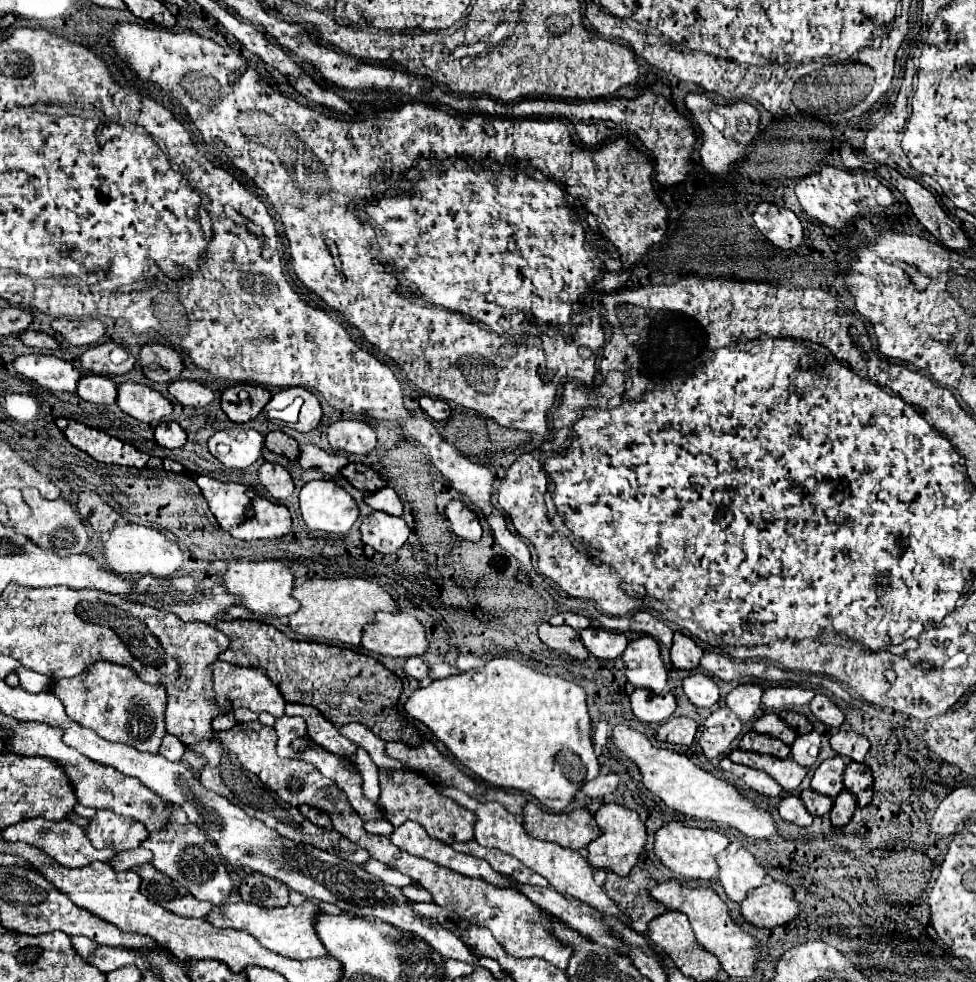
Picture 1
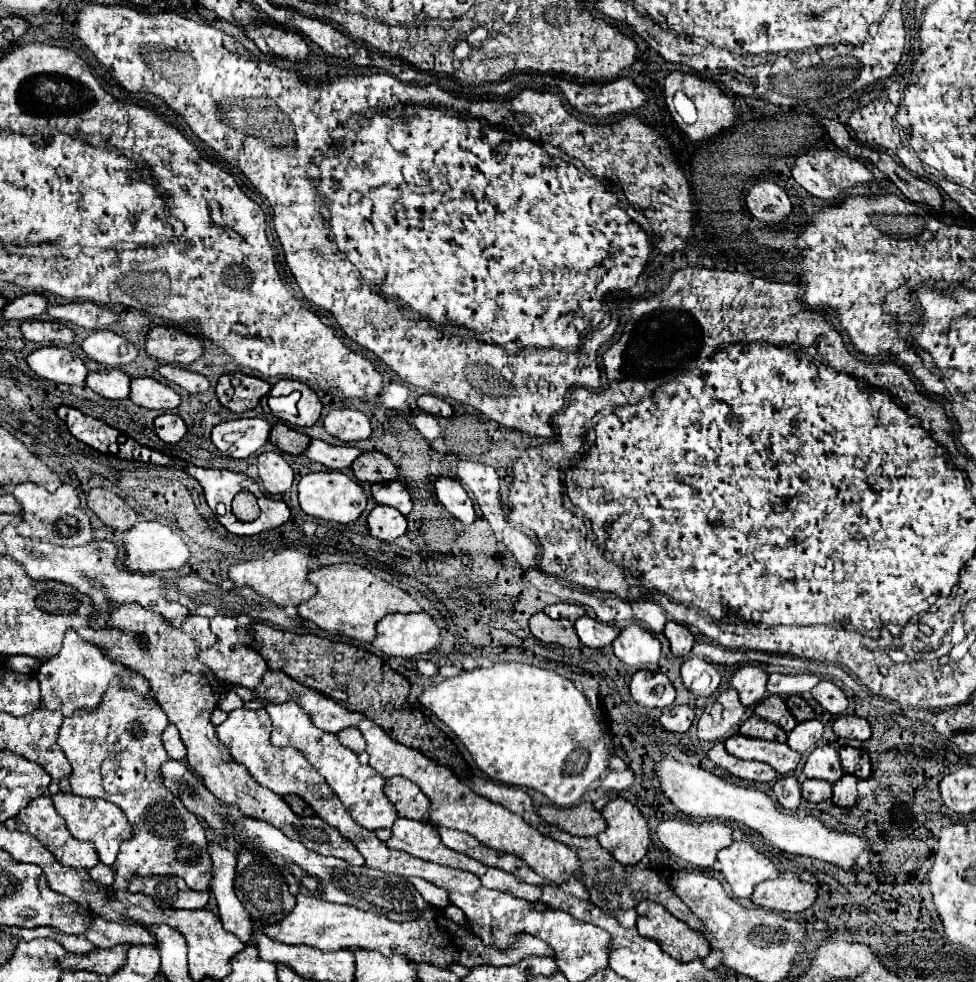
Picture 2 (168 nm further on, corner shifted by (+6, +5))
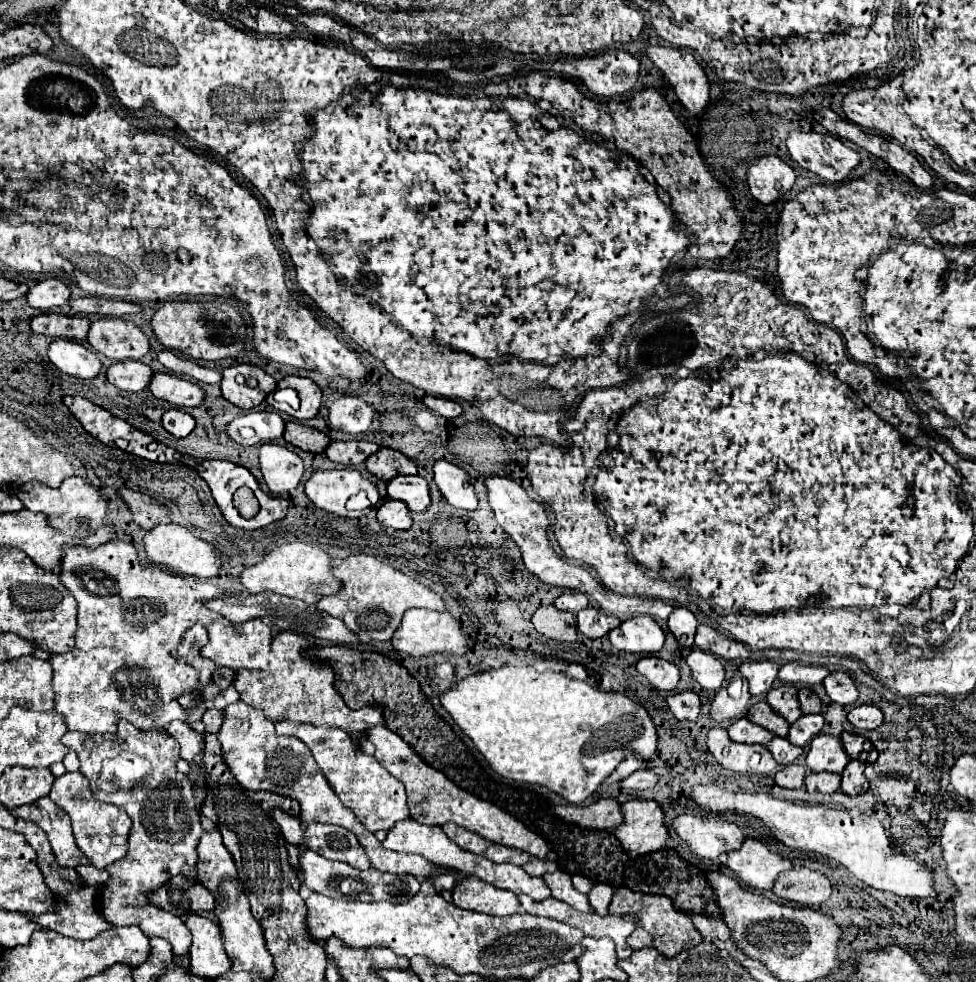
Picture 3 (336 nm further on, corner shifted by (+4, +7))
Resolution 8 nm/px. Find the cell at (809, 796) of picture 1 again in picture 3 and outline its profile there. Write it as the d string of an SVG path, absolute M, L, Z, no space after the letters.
M808 773L804 783L810 793L834 793L840 787L840 775L838 773Z

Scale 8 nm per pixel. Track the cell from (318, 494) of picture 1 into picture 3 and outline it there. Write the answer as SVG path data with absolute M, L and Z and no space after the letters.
M332 469L332 471L316 471L306 481L306 497L328 513L340 517L352 517L346 509L346 501L358 491L366 491L370 505L376 505L380 495L372 481L364 479L356 469Z

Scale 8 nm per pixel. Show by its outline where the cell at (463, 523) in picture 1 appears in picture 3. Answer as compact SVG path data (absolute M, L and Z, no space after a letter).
M436 461L434 465L434 481L442 493L442 497L458 509L474 511L478 507L478 499L474 487L468 481L464 469L456 467L450 461Z

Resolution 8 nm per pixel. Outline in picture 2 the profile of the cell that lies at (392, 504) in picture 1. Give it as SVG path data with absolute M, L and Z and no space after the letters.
M402 481L374 483L370 493L376 499L376 503L396 507L400 509L402 515L408 515L412 511L412 495L410 495L410 489Z

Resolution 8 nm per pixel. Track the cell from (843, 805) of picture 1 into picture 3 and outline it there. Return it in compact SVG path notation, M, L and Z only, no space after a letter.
M850 761L842 771L842 793L848 797L856 797L868 791L868 779L864 777L864 765L860 761Z

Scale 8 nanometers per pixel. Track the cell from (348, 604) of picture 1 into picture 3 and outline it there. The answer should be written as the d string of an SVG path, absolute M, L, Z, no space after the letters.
M366 553L350 555L342 563L334 565L332 573L342 581L342 589L330 597L324 597L316 603L318 609L324 613L330 613L346 623L346 627L356 633L364 635L368 633L368 639L374 641L388 641L392 633L396 631L402 613L410 607L426 607L432 611L444 611L442 599L430 591L426 585L418 583L416 579L404 575L402 571L380 563L376 557L370 557Z

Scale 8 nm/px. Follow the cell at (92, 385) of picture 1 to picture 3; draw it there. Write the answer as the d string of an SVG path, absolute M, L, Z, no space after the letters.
M120 361L120 363L110 365L106 371L108 383L128 393L142 391L148 385L150 377L152 377L150 367L140 361Z

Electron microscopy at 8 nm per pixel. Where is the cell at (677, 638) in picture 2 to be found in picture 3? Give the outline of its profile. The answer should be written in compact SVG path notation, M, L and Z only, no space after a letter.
M676 607L674 613L670 615L668 619L668 629L672 631L672 635L684 645L692 647L694 645L694 635L696 635L696 627L698 627L698 621L694 617L692 611L688 611L686 607Z

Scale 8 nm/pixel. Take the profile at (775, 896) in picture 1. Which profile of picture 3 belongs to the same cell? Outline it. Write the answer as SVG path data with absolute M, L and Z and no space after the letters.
M794 867L778 875L772 887L772 893L784 901L812 907L828 901L832 887L830 887L830 881L820 871Z

